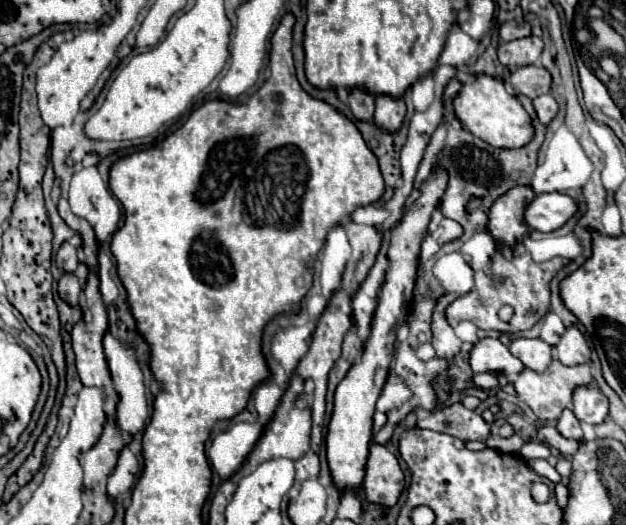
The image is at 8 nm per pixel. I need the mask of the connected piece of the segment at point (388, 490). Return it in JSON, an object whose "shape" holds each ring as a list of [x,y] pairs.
{"shape":[[[371,445],[365,463],[363,493],[369,503],[393,507],[405,487],[403,471],[397,457],[383,445]]]}

